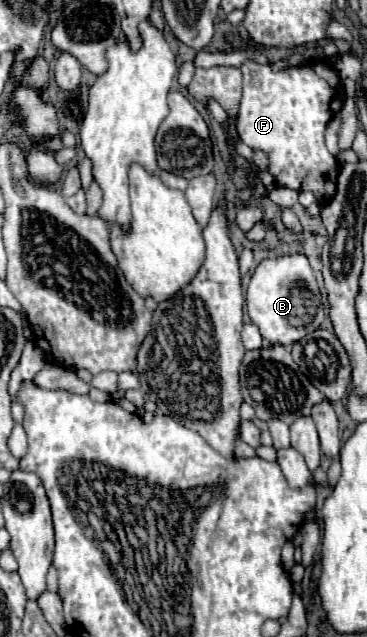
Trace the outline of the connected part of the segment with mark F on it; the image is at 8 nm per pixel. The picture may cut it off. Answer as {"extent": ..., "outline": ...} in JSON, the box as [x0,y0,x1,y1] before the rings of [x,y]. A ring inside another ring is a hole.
{"extent":[236,60,342,202],"outline":[[[252,60],[242,64],[244,96],[236,122],[236,132],[252,150],[270,154],[268,172],[276,176],[278,186],[298,192],[310,190],[320,202],[336,192],[338,162],[324,144],[324,130],[342,106],[342,84],[336,70],[324,62],[298,66],[290,70],[272,70]],[[328,178],[328,192],[324,188]]]}

